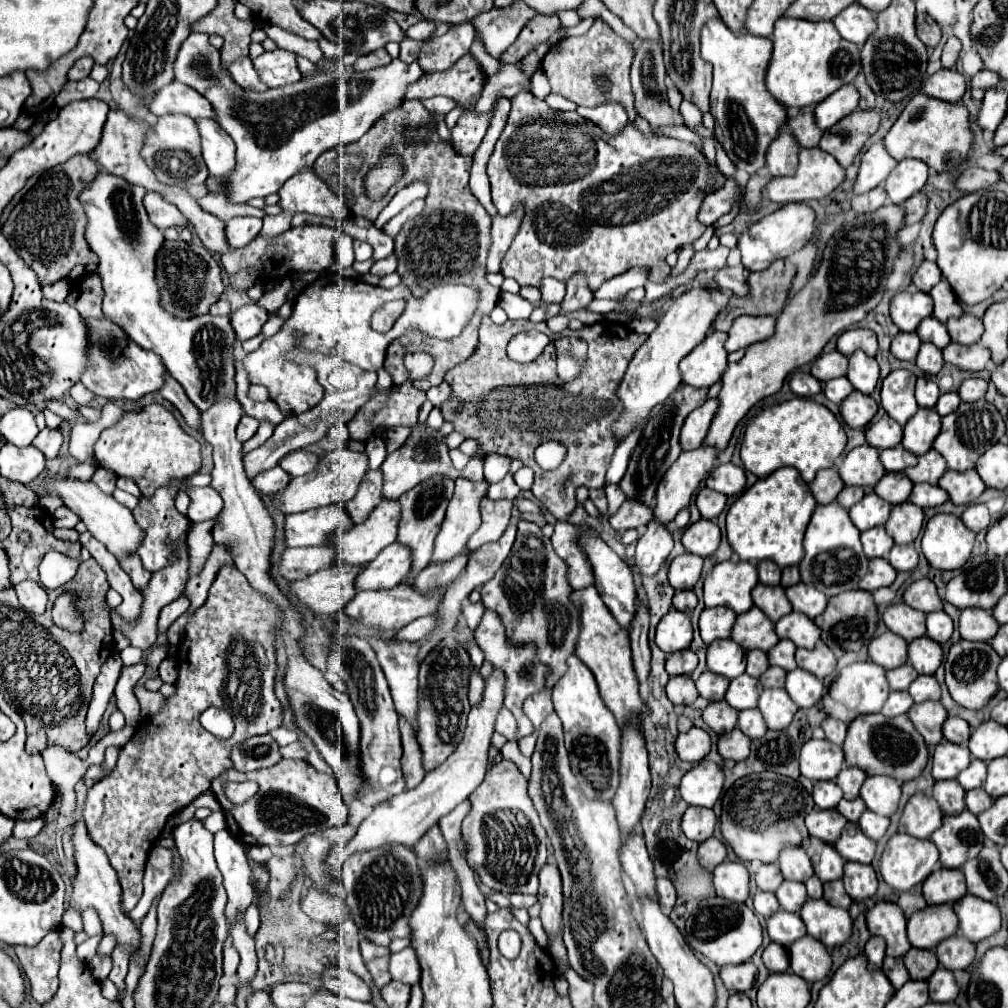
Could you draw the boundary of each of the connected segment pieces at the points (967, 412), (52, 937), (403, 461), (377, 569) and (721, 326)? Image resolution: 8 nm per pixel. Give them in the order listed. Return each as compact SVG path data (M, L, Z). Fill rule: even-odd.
M979 399L975 403L961 403L955 413L943 417L943 427L939 437L935 439L933 449L939 451L939 455L943 455L949 469L963 473L973 469L977 459L1003 435L1005 435L1005 421L1001 419L999 411L985 399Z
M59 931L47 933L35 947L15 947L19 963L29 977L31 995L37 1003L47 1003L57 991L57 971L61 941Z
M429 401L423 403L421 411L419 411L419 421L417 421L417 429L411 433L411 437L403 443L403 447L395 449L393 453L387 455L387 459L381 465L381 471L385 475L385 485L383 485L383 495L385 499L399 499L405 491L409 491L411 487L415 487L417 483L425 481L427 477L441 473L441 475L449 475L453 479L457 479L457 469L453 467L451 459L449 459L449 447L445 445L445 435L439 429L431 429L427 427L427 415L433 409L433 405Z
M395 541L385 547L377 559L373 559L363 573L357 577L357 587L361 591L369 589L389 589L399 585L411 573L411 551L403 543Z
M779 259L775 263L771 263L771 267L767 267L765 271L757 271L757 273L749 273L747 281L751 283L751 293L749 297L737 297L733 295L729 305L717 315L715 323L713 323L713 329L717 331L729 331L731 329L731 323L741 317L741 315L779 315L783 311L783 305L785 305L785 299L793 287L793 279L797 275L797 267L787 261L787 259Z

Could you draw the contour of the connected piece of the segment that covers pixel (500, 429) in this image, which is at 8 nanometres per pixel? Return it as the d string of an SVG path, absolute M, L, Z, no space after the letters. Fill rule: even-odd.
M483 317L479 343L473 355L445 373L453 395L463 399L465 405L457 407L457 403L451 401L441 405L441 409L445 419L455 423L455 431L479 443L481 457L499 453L511 459L521 459L531 467L535 471L535 483L531 487L533 495L561 521L575 511L575 491L579 487L605 487L605 473L617 447L611 423L623 415L623 403L619 403L615 391L619 389L619 379L623 379L623 371L627 371L631 355L635 355L635 351L647 341L647 335L633 333L627 325L615 321L601 321L583 327L575 335L589 345L587 367L575 381L561 383L557 377L557 349L553 343L549 343L535 361L525 365L507 357L505 347L509 339L515 333L533 327L531 321L507 319L503 325L495 325L489 317ZM549 439L561 441L567 447L567 457L555 471L543 471L533 457L533 451ZM563 481L567 483L565 489L561 489Z

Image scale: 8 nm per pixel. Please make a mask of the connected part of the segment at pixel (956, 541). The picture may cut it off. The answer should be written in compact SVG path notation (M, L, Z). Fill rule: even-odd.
M935 515L927 521L923 533L923 555L929 565L941 571L961 569L975 543L975 533L969 531L955 515Z

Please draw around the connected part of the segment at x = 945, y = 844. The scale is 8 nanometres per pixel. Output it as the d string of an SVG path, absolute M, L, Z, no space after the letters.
M971 811L945 815L943 825L931 835L939 849L941 865L949 869L959 869L967 859L973 859L981 851L983 839L985 835Z

